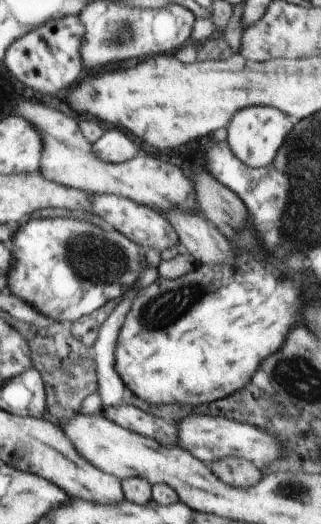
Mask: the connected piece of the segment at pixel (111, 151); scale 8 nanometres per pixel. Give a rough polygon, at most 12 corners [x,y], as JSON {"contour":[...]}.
{"contour":[[113,126],[92,144],[94,155],[124,163],[141,151],[140,143]]}

